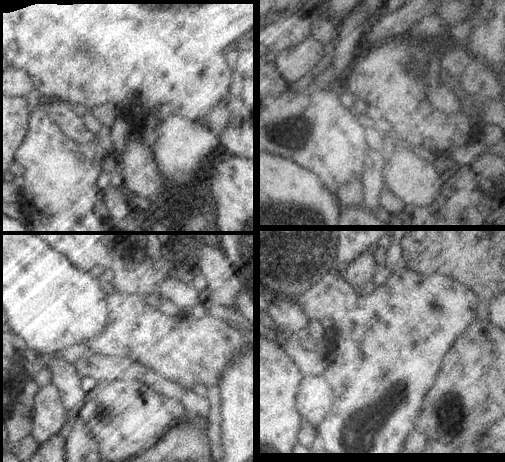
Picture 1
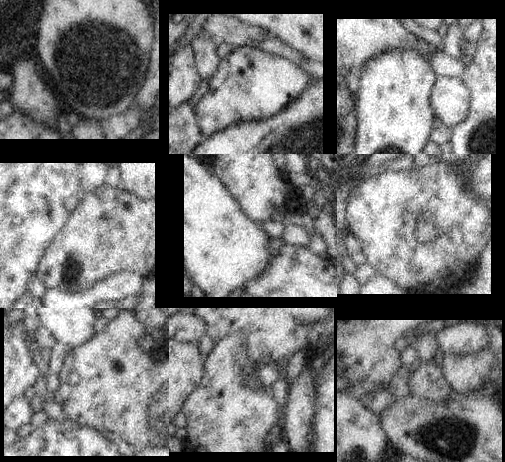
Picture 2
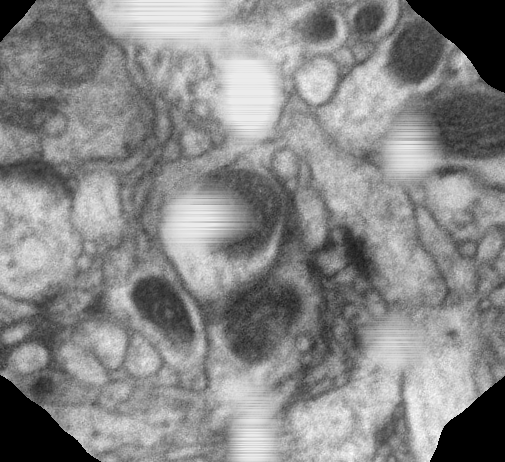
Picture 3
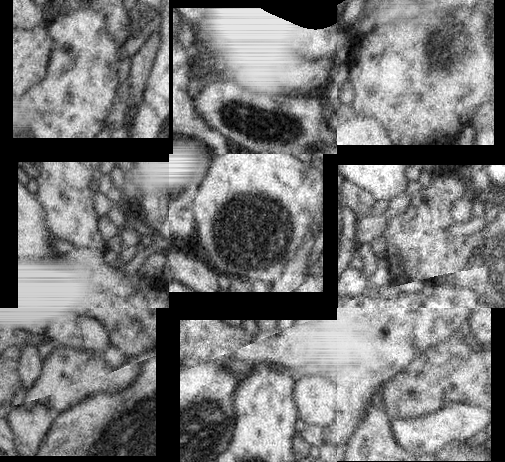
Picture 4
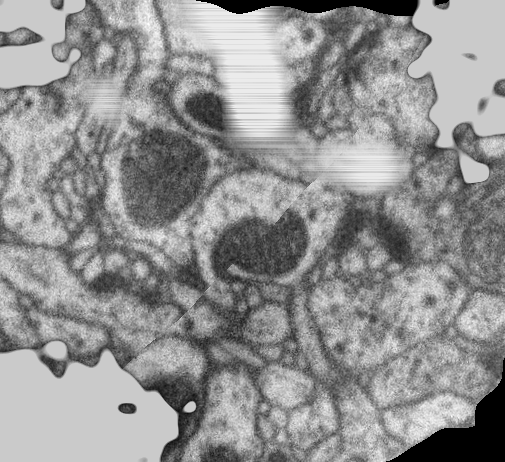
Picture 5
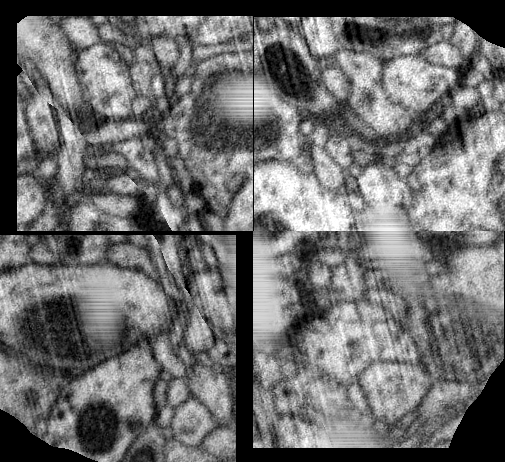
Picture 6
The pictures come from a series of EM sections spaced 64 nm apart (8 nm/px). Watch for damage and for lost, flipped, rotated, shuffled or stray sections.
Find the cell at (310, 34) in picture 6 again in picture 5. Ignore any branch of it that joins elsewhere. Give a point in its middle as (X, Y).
(183, 39)

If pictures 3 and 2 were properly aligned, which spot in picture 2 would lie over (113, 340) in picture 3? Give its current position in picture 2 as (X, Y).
(463, 380)

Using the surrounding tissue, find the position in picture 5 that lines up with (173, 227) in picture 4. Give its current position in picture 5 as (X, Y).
(170, 247)

